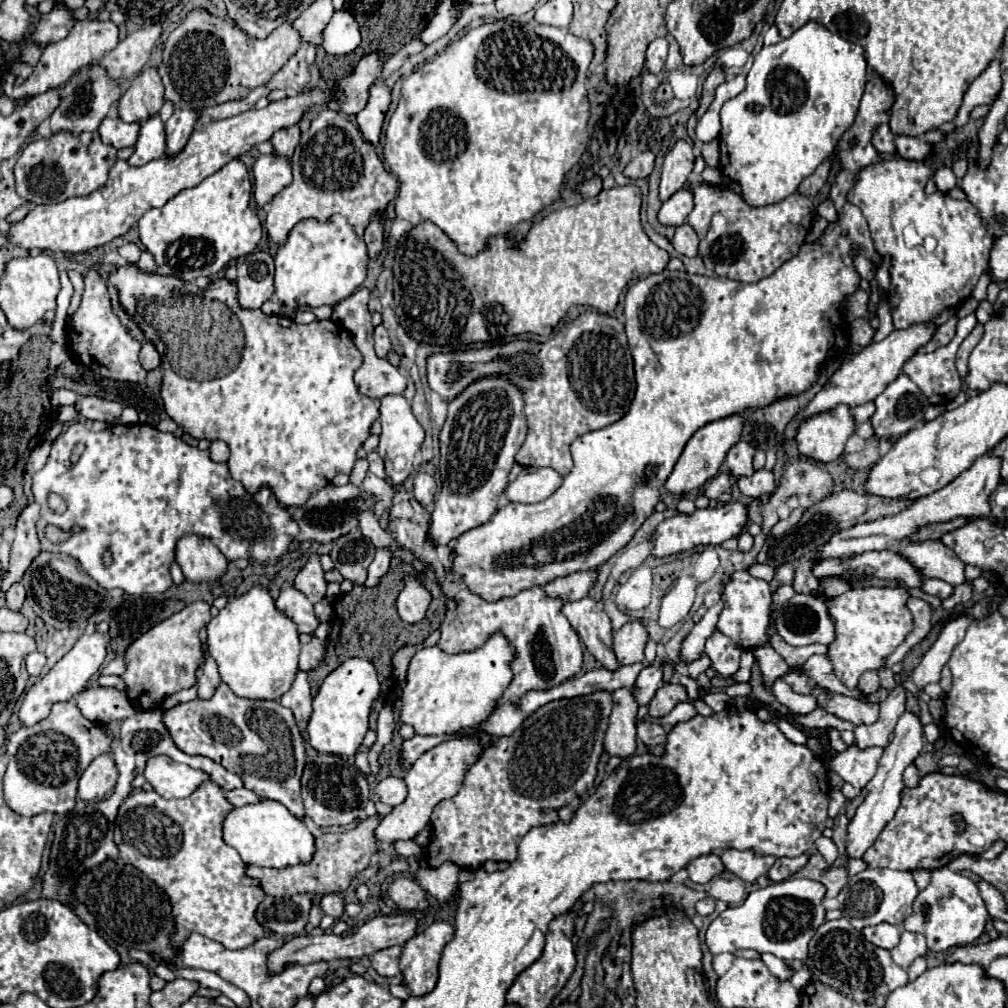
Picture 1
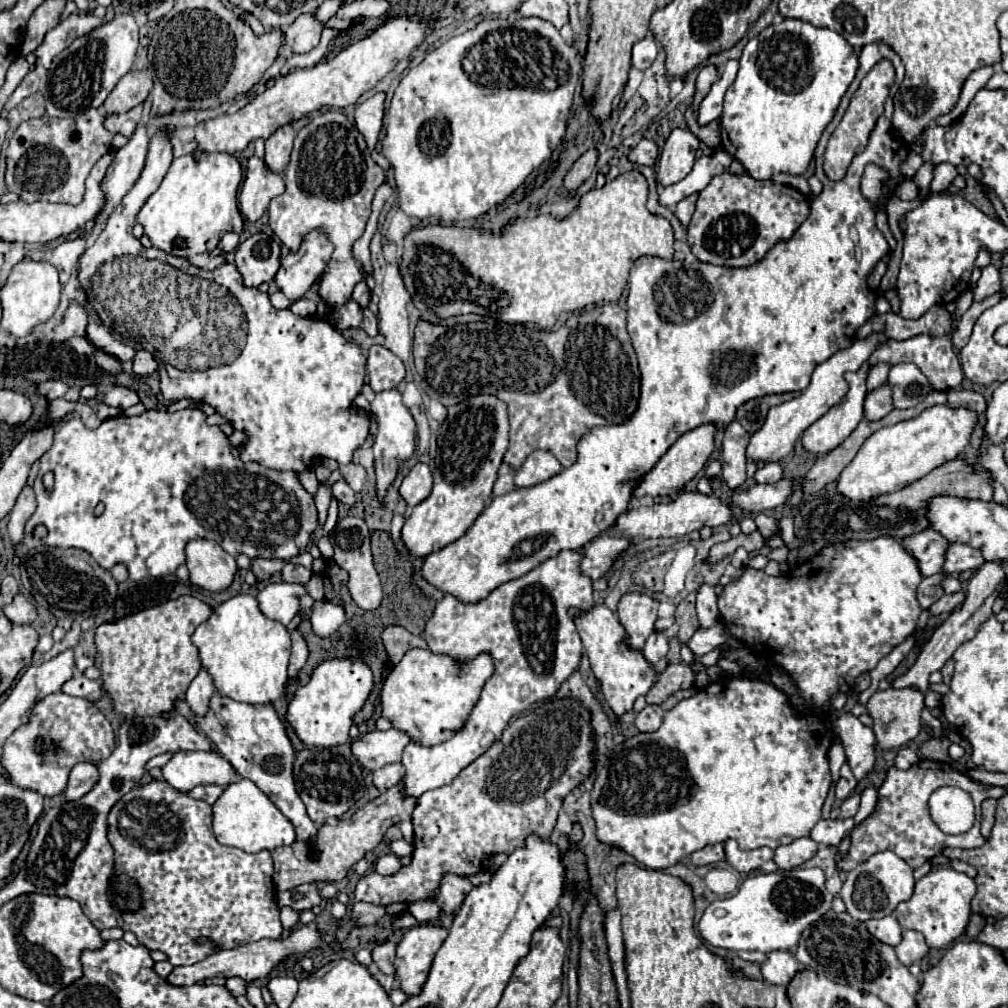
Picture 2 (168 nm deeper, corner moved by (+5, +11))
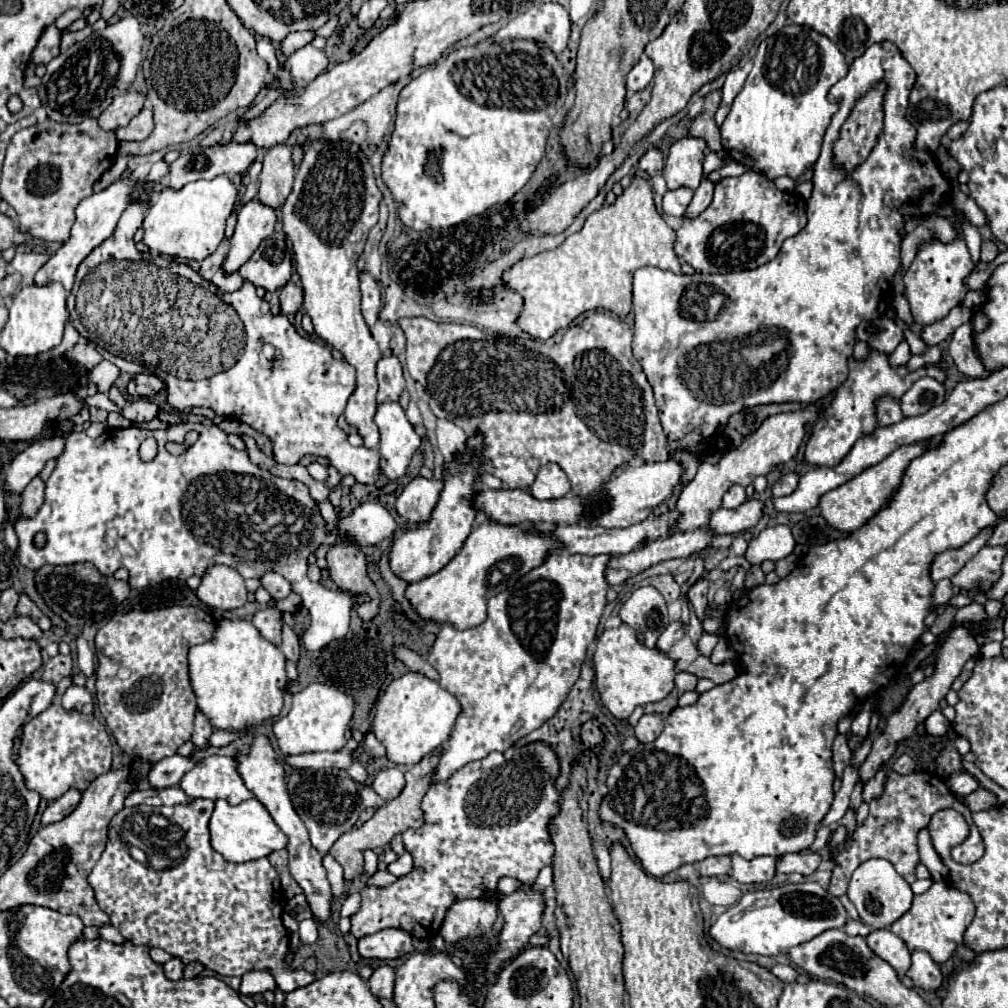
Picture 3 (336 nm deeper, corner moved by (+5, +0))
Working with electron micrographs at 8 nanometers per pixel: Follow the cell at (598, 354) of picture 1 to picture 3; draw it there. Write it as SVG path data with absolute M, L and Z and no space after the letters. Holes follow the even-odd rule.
M590 314L582 324L570 326L562 340L554 344L534 338L492 336L474 326L432 322L428 318L400 318L398 324L406 332L406 366L410 376L430 392L448 412L450 420L466 434L476 430L484 432L484 470L500 478L506 488L526 490L534 482L538 466L556 462L566 472L572 494L586 498L594 494L600 484L606 484L620 464L632 458L666 460L670 452L678 448L698 452L698 448L710 448L710 444L728 448L724 434L714 438L690 434L676 444L666 442L652 388L640 362L632 356L632 328L612 314Z

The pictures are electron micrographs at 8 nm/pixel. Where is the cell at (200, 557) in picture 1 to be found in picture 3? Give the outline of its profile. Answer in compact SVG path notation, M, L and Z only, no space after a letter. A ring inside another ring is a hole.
M214 564L206 568L196 596L210 608L234 610L244 606L246 586L242 576L234 568Z

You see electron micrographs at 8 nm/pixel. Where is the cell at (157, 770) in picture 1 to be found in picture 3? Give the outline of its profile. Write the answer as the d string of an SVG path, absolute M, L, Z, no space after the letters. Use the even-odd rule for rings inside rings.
M218 754L196 762L194 768L182 776L180 788L192 798L224 798L230 804L240 804L242 800L252 798L252 792L244 786L234 768L234 758Z

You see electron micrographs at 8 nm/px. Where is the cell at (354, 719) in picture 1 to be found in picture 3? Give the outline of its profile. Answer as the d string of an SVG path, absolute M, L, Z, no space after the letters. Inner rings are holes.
M314 682L302 692L294 694L292 710L288 716L274 724L274 734L282 754L306 754L306 752L338 752L346 744L346 728L354 714L354 698L332 684Z

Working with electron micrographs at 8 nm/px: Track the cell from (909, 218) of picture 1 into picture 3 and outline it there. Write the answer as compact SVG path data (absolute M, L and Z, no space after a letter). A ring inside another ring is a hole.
M954 214L950 216L950 222L954 224L956 230L956 238L952 242L940 242L940 240L928 240L922 242L914 262L910 264L906 276L904 276L904 284L906 284L906 298L910 302L910 310L912 310L912 318L916 324L932 324L936 320L942 320L956 304L960 304L968 292L966 286L966 278L972 274L974 264L970 260L970 252L964 240L964 232L962 232L962 214Z

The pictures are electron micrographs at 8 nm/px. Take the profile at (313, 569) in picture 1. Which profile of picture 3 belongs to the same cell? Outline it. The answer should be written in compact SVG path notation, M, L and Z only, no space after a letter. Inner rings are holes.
M266 572L262 578L260 578L262 586L268 590L268 594L274 598L274 600L282 600L286 598L290 592L292 592L292 586L286 578L282 578L280 574L276 572Z

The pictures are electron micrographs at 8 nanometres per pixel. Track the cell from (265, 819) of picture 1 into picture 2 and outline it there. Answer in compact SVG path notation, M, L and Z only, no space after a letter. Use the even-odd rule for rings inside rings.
M248 779L232 783L214 803L214 833L222 845L238 847L246 853L258 853L262 849L276 849L280 845L292 845L296 833L292 823L278 811L278 807Z

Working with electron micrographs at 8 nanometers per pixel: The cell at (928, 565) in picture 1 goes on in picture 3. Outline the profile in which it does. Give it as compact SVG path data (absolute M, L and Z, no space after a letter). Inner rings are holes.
M982 546L980 552L950 578L952 584L970 592L986 592L986 588L990 588L990 584L1000 576L1002 556L1004 546Z

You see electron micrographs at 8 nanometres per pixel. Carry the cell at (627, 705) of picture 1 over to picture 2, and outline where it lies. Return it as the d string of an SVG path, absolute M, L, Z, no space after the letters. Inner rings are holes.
M596 605L592 611L580 613L578 609L570 609L570 615L576 619L578 633L582 637L584 649L590 657L592 673L600 683L602 695L606 703L612 707L614 715L622 715L632 709L638 695L646 695L650 687L656 683L658 671L652 663L646 661L640 649L630 649L626 645L626 629L620 625L614 611L610 611L606 605Z

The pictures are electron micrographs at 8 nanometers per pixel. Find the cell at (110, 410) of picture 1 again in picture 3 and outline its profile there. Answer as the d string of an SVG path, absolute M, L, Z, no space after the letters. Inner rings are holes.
M146 398L142 400L136 400L136 402L130 402L128 406L120 408L120 414L124 418L128 418L130 422L146 422L146 420L152 420L156 418L158 414L158 406Z

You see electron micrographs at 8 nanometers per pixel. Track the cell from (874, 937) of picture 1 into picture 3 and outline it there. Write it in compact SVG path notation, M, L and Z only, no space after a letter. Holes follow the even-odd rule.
M874 930L866 936L866 942L878 956L882 956L882 960L886 960L900 976L904 976L906 968L910 966L910 950L902 938L890 930Z

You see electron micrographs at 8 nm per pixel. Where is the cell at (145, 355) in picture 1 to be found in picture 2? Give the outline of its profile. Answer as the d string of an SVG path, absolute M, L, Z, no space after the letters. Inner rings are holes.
M142 349L142 351L136 353L136 357L134 357L134 373L136 375L148 377L148 375L156 373L156 369L158 369L158 363L156 363L156 359L148 351Z

